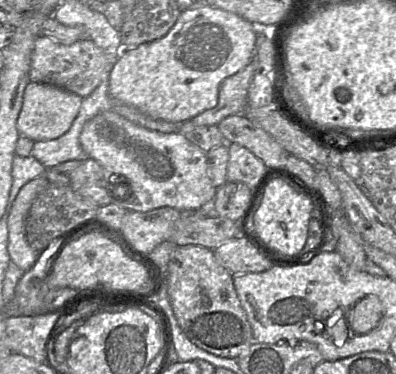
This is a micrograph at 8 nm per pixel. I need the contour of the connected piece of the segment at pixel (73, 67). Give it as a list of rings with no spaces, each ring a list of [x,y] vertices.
[[[40,36],[35,41],[29,77],[30,82],[54,85],[84,98],[110,76],[114,64],[114,60],[106,57],[91,40],[65,45],[47,36]]]

